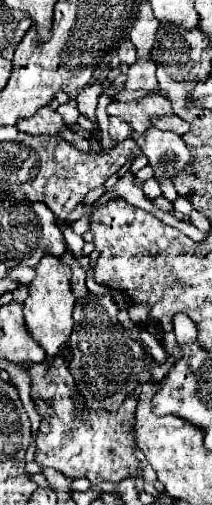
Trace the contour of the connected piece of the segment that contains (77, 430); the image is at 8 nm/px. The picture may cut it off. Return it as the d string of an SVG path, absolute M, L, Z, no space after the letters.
M68 350L64 360L54 360L52 364L40 362L40 364L32 364L30 368L24 368L30 376L32 376L32 396L34 398L42 398L48 404L52 404L54 416L50 420L42 420L40 426L40 436L36 440L36 462L40 466L52 466L54 470L62 472L66 478L88 478L92 484L100 484L104 480L108 482L120 482L124 478L138 478L138 470L140 470L140 462L134 456L136 450L136 440L132 434L132 418L134 418L134 408L136 408L136 400L134 398L126 398L124 404L120 406L118 412L94 412L94 410L86 410L84 406L78 404L78 400L82 400L76 392L76 384L74 384L74 376L70 374L68 368Z

